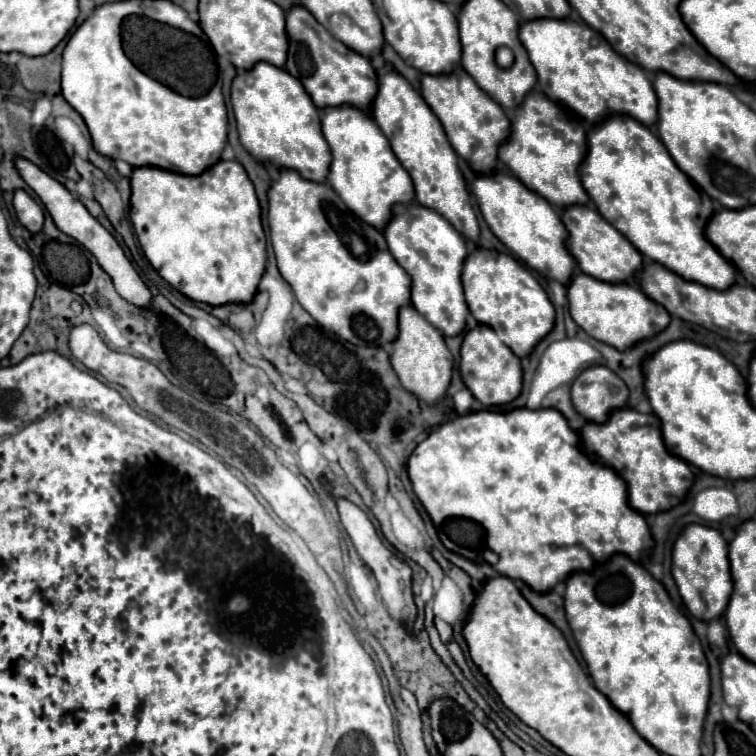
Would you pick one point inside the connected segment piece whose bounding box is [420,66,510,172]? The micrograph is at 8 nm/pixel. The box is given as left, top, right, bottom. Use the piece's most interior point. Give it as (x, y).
(475, 124)

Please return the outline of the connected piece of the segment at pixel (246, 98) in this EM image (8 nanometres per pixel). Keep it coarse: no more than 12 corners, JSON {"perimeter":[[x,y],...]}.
{"perimeter":[[284,68],[232,80],[242,146],[324,182],[320,110]]}

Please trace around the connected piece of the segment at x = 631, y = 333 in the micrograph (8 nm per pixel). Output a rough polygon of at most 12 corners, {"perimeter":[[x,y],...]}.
{"perimeter":[[580,272],[566,296],[592,338],[632,346],[670,322],[628,282]]}

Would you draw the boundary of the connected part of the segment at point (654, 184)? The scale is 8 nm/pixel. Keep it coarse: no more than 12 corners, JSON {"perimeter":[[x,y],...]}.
{"perimeter":[[614,114],[580,178],[646,258],[726,290],[712,199],[650,128]]}

